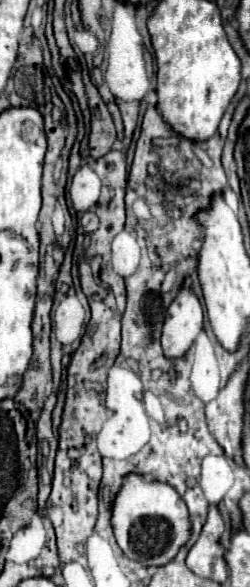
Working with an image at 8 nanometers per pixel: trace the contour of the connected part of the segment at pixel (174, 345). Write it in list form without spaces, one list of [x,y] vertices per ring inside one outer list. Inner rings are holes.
[[[182,289],[168,307],[162,327],[162,349],[170,359],[182,357],[202,331],[204,311],[190,289]]]

